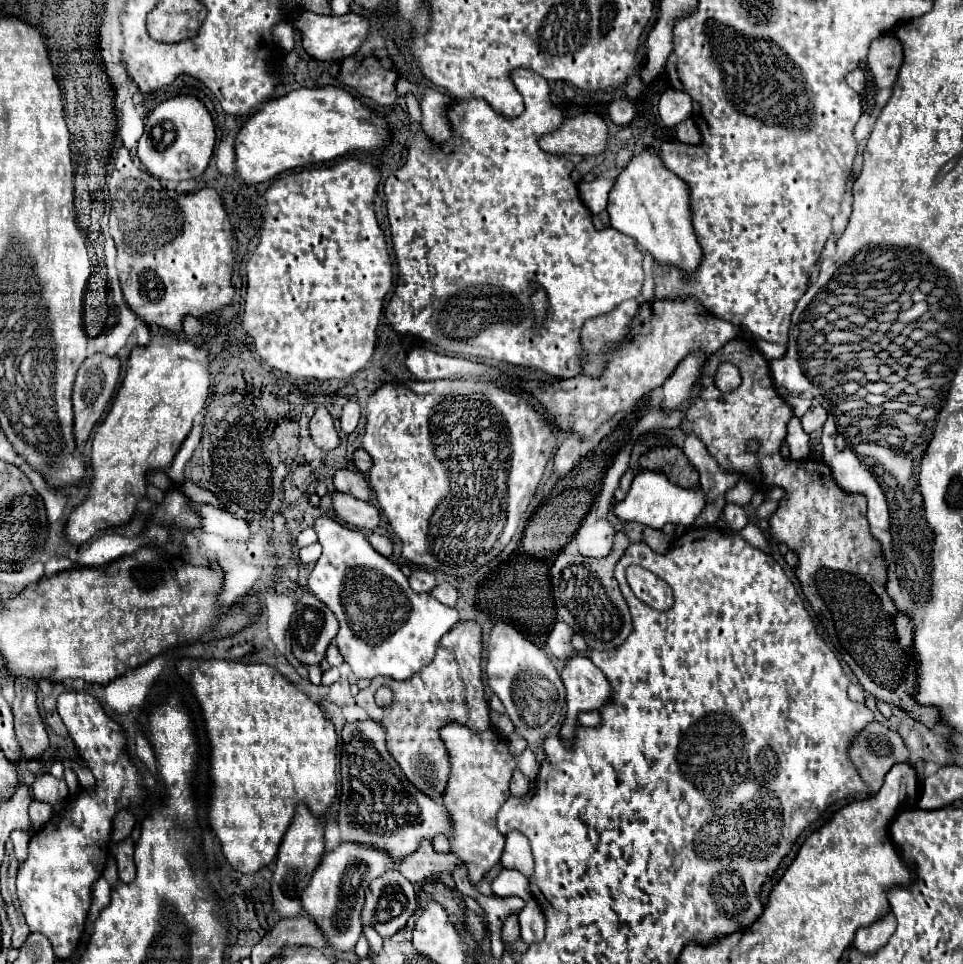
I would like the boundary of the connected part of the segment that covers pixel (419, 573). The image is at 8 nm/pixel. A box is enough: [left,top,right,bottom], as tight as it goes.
[409,568,435,594]

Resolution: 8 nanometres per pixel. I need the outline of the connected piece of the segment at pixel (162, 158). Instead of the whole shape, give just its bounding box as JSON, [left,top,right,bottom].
[137,96,215,182]

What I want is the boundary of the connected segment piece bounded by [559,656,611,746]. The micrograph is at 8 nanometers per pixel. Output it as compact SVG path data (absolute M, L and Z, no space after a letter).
M585 656L569 658L561 678L567 688L567 716L559 736L565 746L573 746L577 716L587 710L601 710L607 702L611 702L611 684L605 674Z

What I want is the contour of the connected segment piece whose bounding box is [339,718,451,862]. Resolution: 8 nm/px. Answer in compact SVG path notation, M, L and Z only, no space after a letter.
M367 718L347 722L341 732L341 798L339 798L339 828L341 840L371 844L387 850L395 862L417 850L421 838L433 838L443 832L449 836L451 820L441 800L433 800L419 788L407 782L407 776L397 766L385 744L385 730L379 722Z

